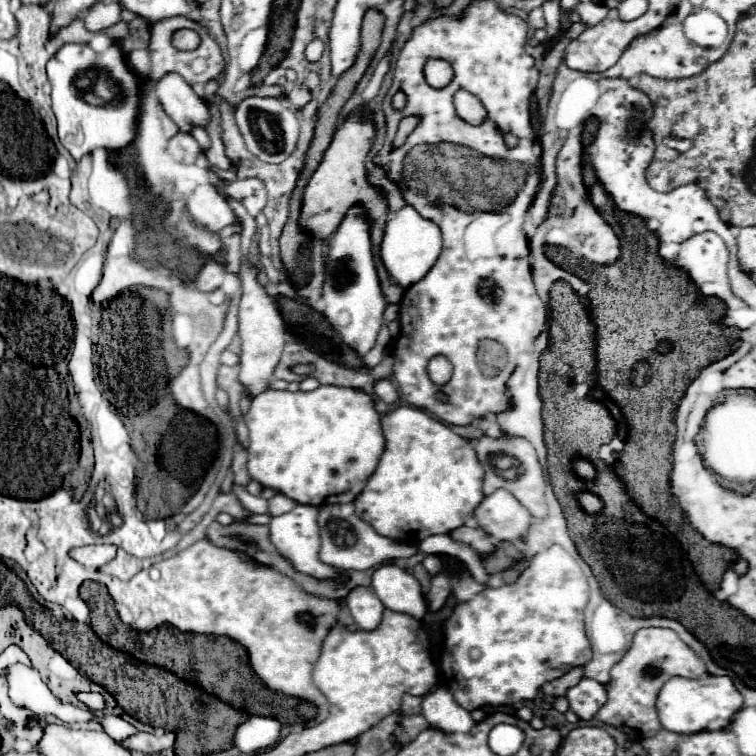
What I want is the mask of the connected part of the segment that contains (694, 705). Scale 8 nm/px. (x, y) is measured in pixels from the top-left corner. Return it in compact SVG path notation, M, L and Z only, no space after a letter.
M704 675L698 679L688 679L688 677L672 677L664 689L658 695L656 709L660 723L666 731L674 733L696 733L700 729L706 729L712 721L718 719L732 719L740 709L742 709L744 697L742 693L734 687L734 681L728 675Z

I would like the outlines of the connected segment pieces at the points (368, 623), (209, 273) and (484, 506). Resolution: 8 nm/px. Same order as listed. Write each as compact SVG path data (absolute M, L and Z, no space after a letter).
M364 587L354 589L348 595L346 605L348 605L358 629L372 631L372 629L376 629L380 625L384 605L382 605L382 601L376 597L376 593L372 589L364 589Z
M208 261L208 263L202 267L202 271L198 273L198 277L196 277L196 287L198 287L200 291L204 291L204 293L214 291L214 289L218 289L218 287L222 285L224 277L226 277L224 265L220 265L220 263L216 263L216 261Z
M498 489L474 511L478 525L490 533L496 541L516 541L524 539L534 517L524 509L524 505L508 491Z

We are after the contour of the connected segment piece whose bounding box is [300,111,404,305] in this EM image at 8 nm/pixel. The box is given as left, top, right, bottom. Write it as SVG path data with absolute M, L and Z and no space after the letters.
M354 111L346 117L346 121L336 129L334 139L330 143L330 147L324 153L324 159L320 163L320 167L316 169L316 173L312 175L312 179L306 185L304 191L304 203L302 203L302 215L300 215L300 227L310 231L316 239L326 239L330 237L336 227L340 225L340 221L344 219L344 213L354 205L354 203L362 203L368 211L370 217L374 219L372 225L372 251L374 251L374 261L380 267L382 275L380 275L380 283L384 289L384 295L388 299L388 303L400 303L404 289L400 289L398 285L390 283L388 275L382 269L382 261L380 261L380 241L384 235L384 227L386 227L386 217L388 217L388 201L386 201L386 191L374 187L368 181L368 171L366 171L366 157L374 145L376 139L376 127L374 123L368 119L368 111Z

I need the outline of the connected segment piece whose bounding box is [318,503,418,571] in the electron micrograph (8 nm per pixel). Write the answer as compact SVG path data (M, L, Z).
M354 503L346 505L322 505L320 515L320 539L322 539L322 551L320 559L340 571L364 571L372 569L384 563L390 563L394 559L408 559L418 549L414 545L406 545L402 541L392 541L388 537L380 537L372 525L368 525L364 519L356 517Z

